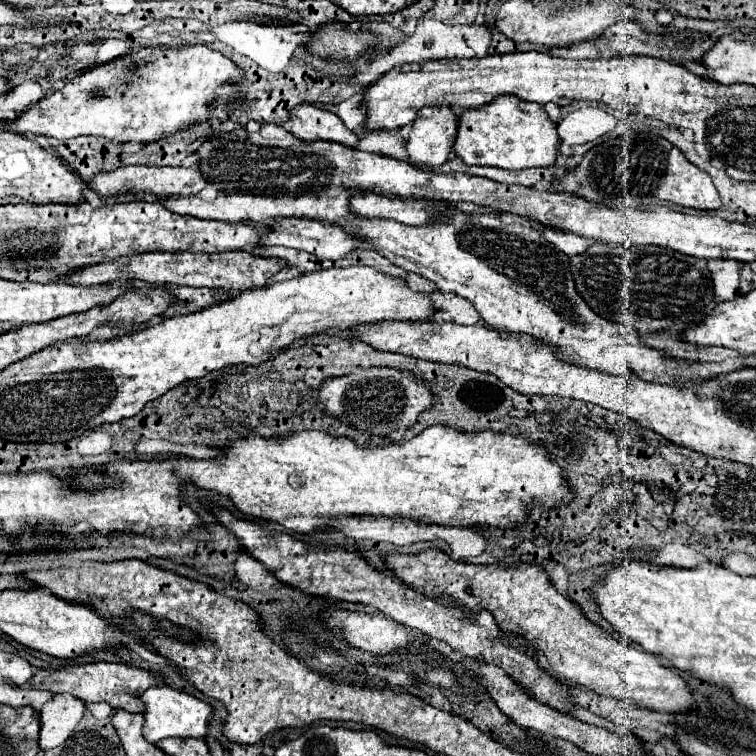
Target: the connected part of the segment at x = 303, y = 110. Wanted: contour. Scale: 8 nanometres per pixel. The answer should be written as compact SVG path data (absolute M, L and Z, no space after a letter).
M297 105L289 113L289 121L285 123L285 129L301 141L335 141L347 147L357 145L357 137L335 117L335 113L327 109L319 109L315 105Z

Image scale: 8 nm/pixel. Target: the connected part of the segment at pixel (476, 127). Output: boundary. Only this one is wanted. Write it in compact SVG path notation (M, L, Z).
M495 97L491 105L479 109L463 109L457 117L457 137L453 143L455 153L467 165L491 165L503 169L549 167L559 153L559 135L555 123L549 121L543 105L525 103L517 97Z

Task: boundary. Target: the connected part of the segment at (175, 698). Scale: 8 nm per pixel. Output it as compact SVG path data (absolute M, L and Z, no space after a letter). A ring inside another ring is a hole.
M161 685L161 687L149 687L147 691L139 693L139 697L145 701L145 725L143 735L149 743L159 743L167 737L193 737L193 739L205 739L209 723L213 719L213 707L197 697L191 697L183 691L177 691L173 687Z

